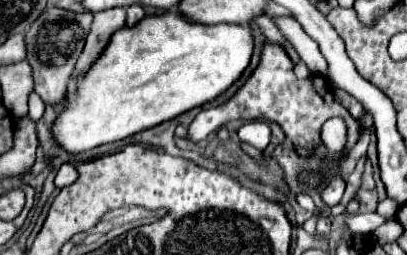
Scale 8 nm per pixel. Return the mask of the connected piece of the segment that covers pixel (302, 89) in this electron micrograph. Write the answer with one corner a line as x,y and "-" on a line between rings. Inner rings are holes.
269,44
263,48
261,62
259,62
257,70
253,72
253,76
243,84
243,88
229,102
225,102
223,106
217,106
217,108
201,110
193,118
193,122
189,126
189,140
191,142
205,140
211,132
219,130
221,126
225,126
231,120
269,120
269,122
277,122
283,128
286,138
293,142
295,152
299,156
309,156
321,144
323,122
333,116
341,116
347,122
347,128
349,128
347,150
353,148
353,144
357,142
359,124
349,116
349,112
345,112
343,108
333,104
329,82
321,76
311,76
307,80
299,80
293,72
293,62
285,54
285,50
281,46

